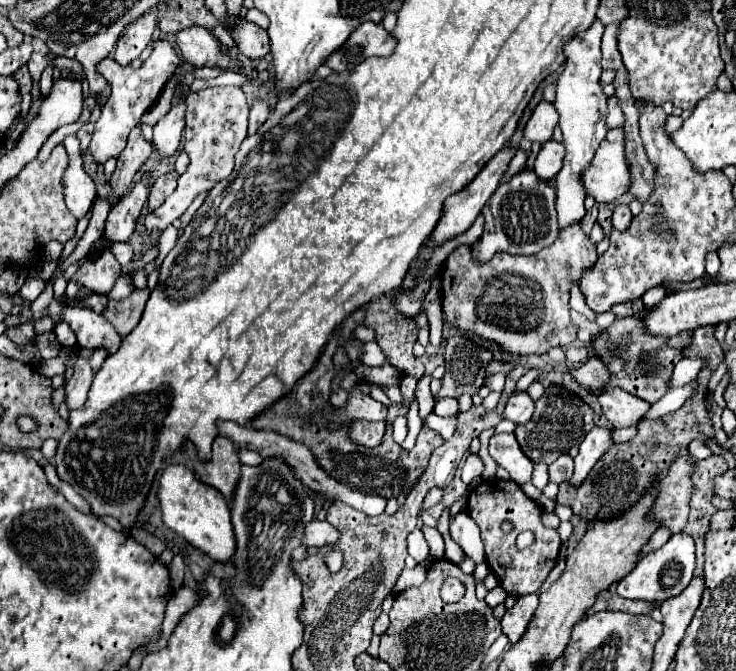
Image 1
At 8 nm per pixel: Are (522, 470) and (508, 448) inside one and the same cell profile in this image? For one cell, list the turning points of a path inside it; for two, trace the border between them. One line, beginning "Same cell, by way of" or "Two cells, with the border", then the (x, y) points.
Same cell, by way of (508, 462)

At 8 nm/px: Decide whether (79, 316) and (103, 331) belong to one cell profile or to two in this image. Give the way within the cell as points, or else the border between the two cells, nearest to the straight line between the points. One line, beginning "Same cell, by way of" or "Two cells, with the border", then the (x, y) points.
Same cell, by way of (95, 328)

